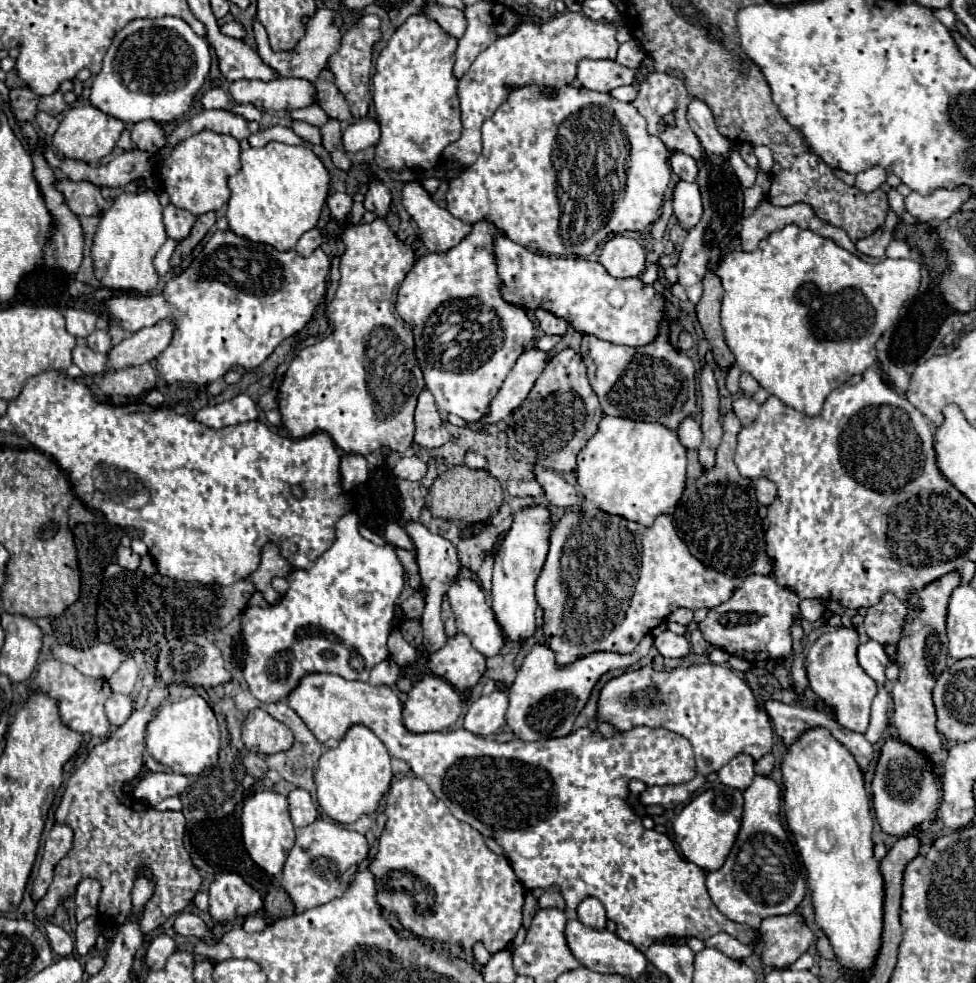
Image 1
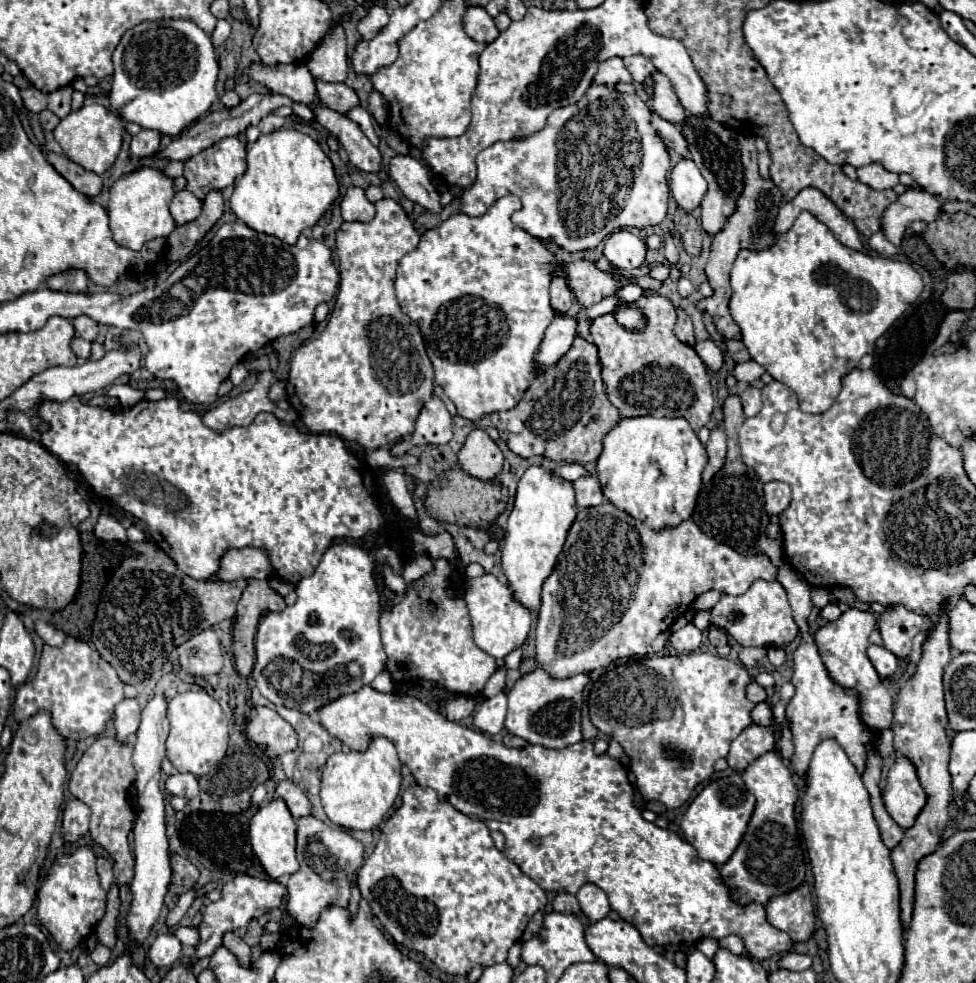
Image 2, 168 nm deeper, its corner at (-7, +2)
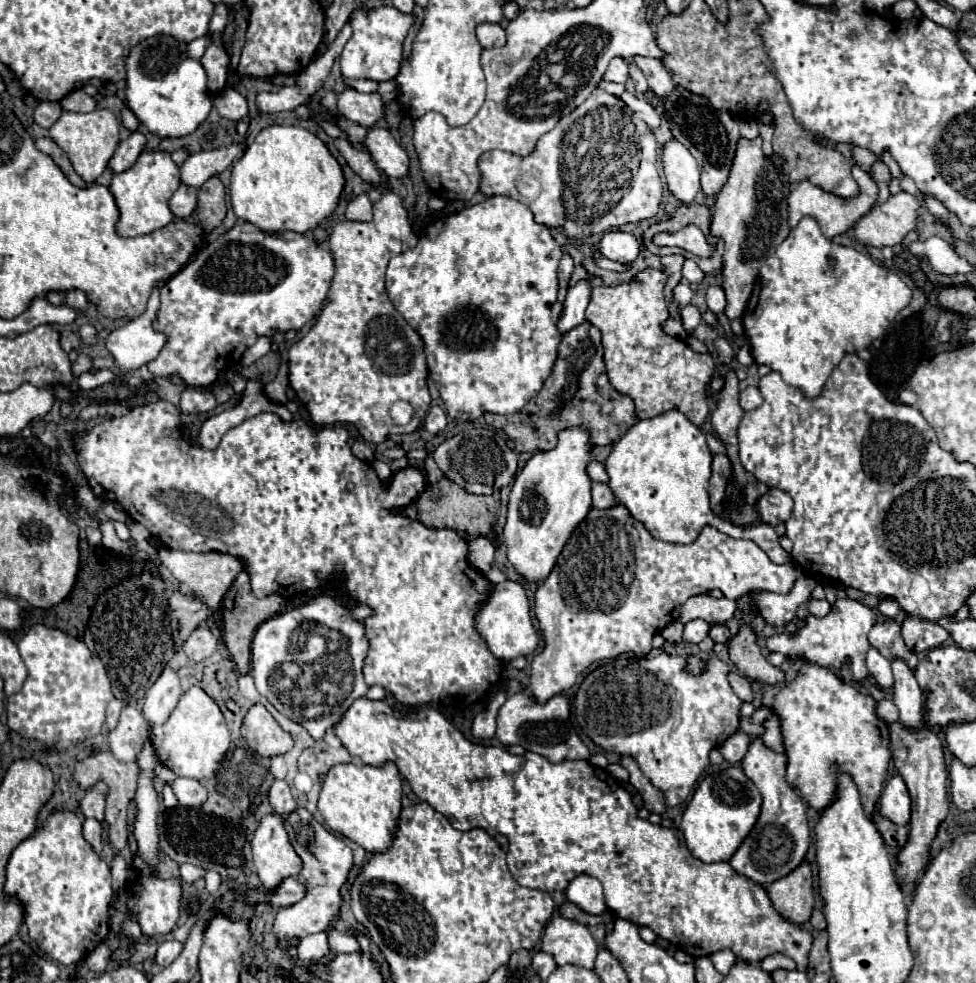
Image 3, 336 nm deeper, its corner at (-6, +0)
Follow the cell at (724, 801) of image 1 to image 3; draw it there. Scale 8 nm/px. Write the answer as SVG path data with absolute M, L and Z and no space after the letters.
M739 766L707 774L699 782L683 812L681 832L689 852L703 862L727 862L755 826L761 812L761 802L763 800L757 786L743 774Z

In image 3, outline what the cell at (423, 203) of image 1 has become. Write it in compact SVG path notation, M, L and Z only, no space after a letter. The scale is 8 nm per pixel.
M371 126L367 128L365 146L375 158L375 164L387 174L395 178L403 178L409 172L409 158L407 152L395 142L387 128Z

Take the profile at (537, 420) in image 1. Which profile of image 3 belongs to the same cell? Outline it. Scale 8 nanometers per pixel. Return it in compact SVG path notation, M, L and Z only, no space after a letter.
M585 320L581 326L575 326L563 334L559 358L543 390L531 402L527 402L521 412L511 416L485 414L485 420L489 426L503 430L515 442L517 452L537 452L551 450L557 442L557 432L569 426L585 426L591 432L595 446L615 444L637 422L637 416L633 400L613 390L609 384L603 362L601 334L597 326Z

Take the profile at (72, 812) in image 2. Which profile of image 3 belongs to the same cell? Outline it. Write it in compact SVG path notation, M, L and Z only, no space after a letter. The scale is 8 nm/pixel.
M97 782L87 790L87 796L81 800L81 810L85 818L99 818L103 820L103 810L105 810L105 796L107 796L107 786L105 782Z

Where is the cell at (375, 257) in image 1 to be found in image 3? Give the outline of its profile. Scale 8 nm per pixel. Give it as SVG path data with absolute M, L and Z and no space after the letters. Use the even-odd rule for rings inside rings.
M385 192L381 200L373 204L371 222L343 220L333 228L329 236L329 250L335 260L335 276L327 294L327 304L321 308L311 330L301 340L297 340L288 352L290 386L293 386L299 400L307 406L311 420L317 426L349 422L355 424L359 434L373 444L383 442L389 434L409 434L421 426L431 402L427 390L427 362L423 354L423 340L401 318L385 292L387 262L393 256L413 248L415 244L417 236L413 234L407 210L395 192ZM395 400L407 400L415 408L415 416L407 426L397 426L389 416L389 408Z

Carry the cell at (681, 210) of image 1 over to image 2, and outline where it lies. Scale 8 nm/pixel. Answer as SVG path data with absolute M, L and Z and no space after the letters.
M680 160L670 174L670 190L674 200L686 212L696 210L706 196L706 180L692 160Z

